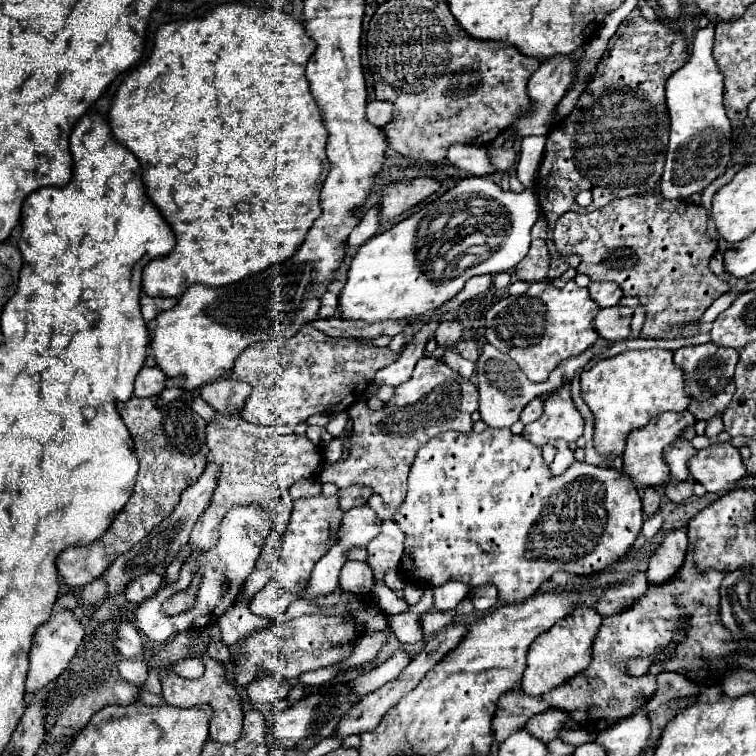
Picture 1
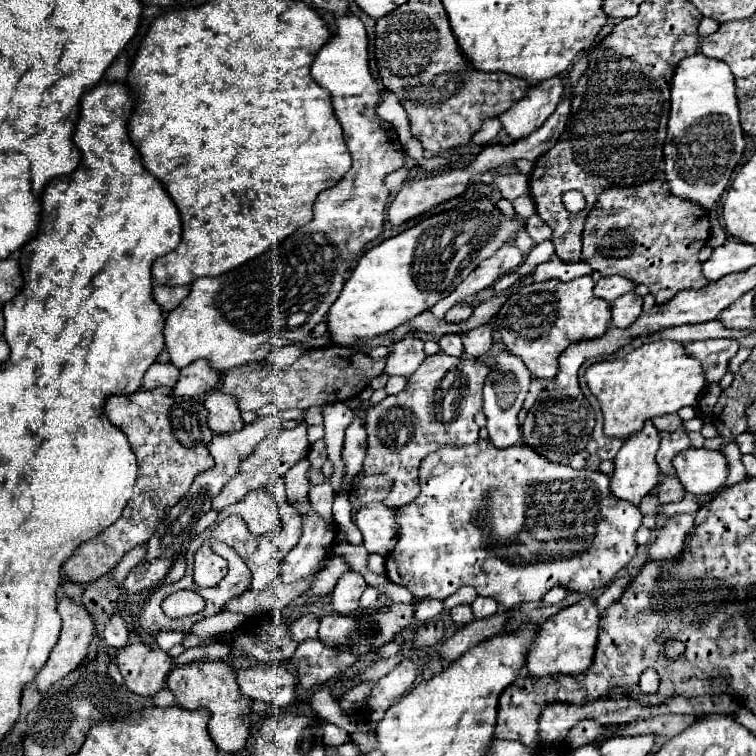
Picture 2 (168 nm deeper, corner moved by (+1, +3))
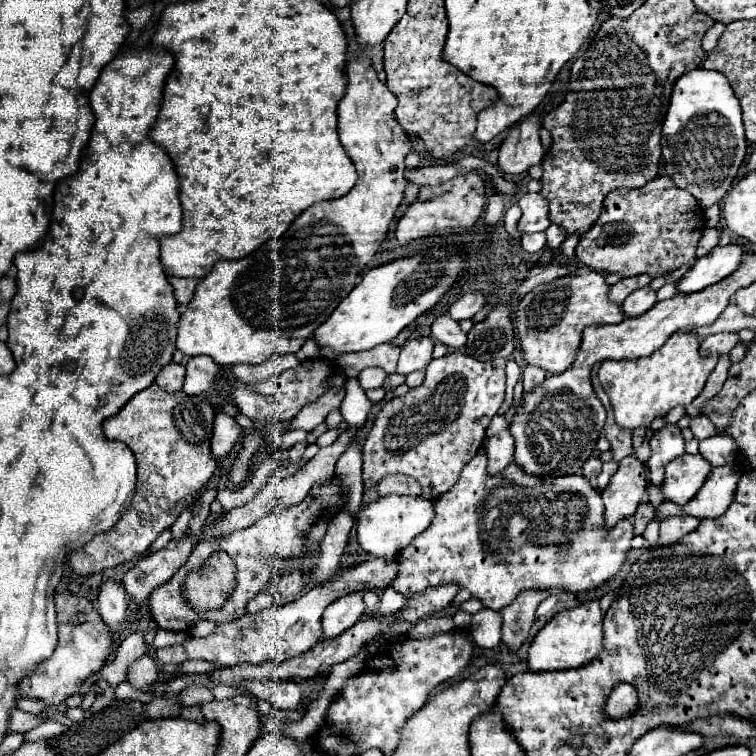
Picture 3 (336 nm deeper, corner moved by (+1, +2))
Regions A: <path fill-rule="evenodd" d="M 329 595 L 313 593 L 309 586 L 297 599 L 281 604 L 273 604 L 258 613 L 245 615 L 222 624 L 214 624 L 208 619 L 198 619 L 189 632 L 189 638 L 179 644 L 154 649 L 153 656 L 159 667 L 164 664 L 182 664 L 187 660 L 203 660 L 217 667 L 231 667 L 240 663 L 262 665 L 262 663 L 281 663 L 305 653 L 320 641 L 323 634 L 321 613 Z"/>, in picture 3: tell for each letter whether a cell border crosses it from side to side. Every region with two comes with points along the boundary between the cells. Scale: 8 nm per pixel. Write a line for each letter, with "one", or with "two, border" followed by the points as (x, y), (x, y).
A: two, border (218, 624), (216, 629), (208, 635), (198, 637), (189, 634)

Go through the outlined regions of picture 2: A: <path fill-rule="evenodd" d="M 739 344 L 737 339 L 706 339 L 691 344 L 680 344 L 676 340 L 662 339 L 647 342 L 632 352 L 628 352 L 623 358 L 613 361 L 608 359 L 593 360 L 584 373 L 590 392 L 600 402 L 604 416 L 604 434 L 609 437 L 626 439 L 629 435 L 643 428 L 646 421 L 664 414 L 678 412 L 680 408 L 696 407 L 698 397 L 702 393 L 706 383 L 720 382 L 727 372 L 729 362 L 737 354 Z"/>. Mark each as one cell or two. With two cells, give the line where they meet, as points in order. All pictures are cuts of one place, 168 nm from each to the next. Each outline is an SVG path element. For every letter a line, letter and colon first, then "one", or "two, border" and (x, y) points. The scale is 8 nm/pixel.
A: two, border (684, 345), (684, 349), (700, 363), (706, 382)

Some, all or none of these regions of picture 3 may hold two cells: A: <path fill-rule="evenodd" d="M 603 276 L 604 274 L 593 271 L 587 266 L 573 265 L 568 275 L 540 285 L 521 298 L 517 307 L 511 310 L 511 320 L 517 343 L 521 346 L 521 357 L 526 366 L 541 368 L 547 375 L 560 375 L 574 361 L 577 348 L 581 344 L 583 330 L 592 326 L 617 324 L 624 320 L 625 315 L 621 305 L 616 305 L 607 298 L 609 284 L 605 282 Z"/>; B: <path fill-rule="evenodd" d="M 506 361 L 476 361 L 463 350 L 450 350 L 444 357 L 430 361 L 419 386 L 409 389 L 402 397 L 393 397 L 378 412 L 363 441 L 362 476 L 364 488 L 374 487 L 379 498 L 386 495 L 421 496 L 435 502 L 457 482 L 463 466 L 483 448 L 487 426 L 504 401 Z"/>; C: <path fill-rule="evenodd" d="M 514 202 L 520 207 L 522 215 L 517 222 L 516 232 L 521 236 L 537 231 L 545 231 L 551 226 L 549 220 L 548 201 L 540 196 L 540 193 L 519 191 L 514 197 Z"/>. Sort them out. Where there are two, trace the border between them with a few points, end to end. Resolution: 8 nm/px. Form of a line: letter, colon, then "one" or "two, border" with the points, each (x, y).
A: one
B: two, border (374, 486), (384, 475), (392, 473), (407, 474), (418, 483), (421, 490), (420, 495)
C: one

